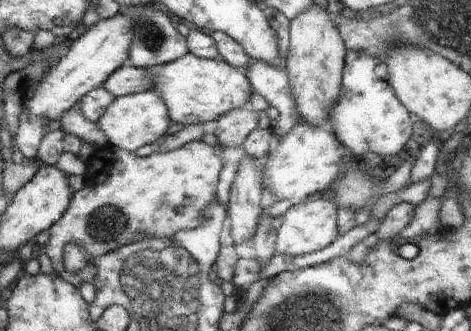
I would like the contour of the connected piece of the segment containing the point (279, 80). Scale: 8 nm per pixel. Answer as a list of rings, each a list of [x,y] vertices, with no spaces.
[[[252,59],[250,64],[241,71],[247,76],[253,91],[261,95],[279,112],[274,132],[277,140],[301,123],[285,70],[280,70],[267,62]]]

